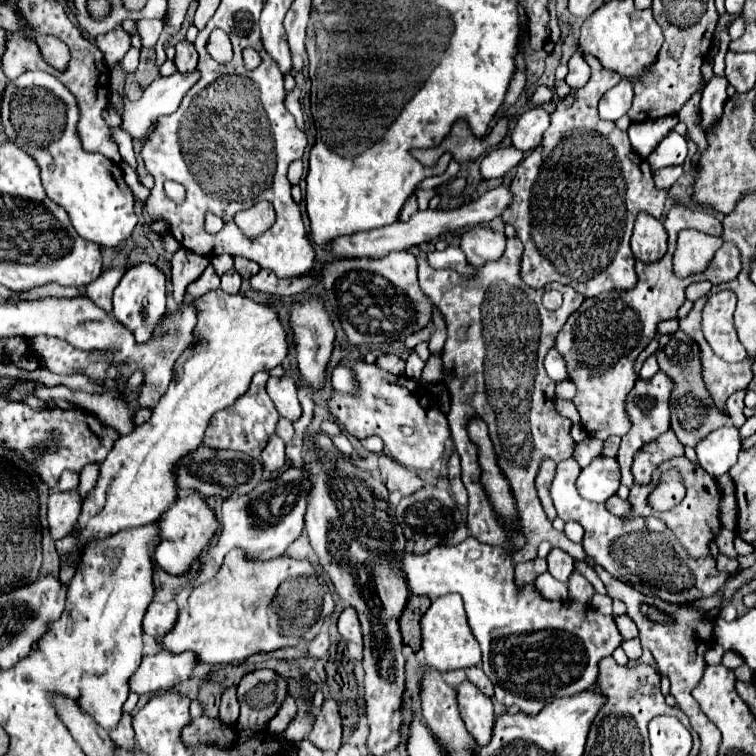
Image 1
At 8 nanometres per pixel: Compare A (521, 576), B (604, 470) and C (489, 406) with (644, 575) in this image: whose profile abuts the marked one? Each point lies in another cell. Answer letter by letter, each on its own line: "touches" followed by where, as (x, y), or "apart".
A: apart
B: touches (580, 495)
C: touches (584, 549)

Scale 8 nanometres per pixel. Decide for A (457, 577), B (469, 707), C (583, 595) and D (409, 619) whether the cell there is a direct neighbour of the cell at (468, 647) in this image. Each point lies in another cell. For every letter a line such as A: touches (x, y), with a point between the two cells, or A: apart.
A: touches (473, 634)
B: touches (478, 688)
C: apart
D: touches (421, 631)

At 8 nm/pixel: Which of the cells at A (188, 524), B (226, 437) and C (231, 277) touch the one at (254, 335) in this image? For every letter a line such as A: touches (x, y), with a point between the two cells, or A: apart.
A: touches (166, 508)
B: touches (230, 405)
C: touches (227, 293)

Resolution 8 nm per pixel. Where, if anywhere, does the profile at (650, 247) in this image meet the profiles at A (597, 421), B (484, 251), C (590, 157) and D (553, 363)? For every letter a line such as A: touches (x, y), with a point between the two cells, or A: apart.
A: touches (666, 250)
B: apart
C: touches (633, 227)
D: apart

